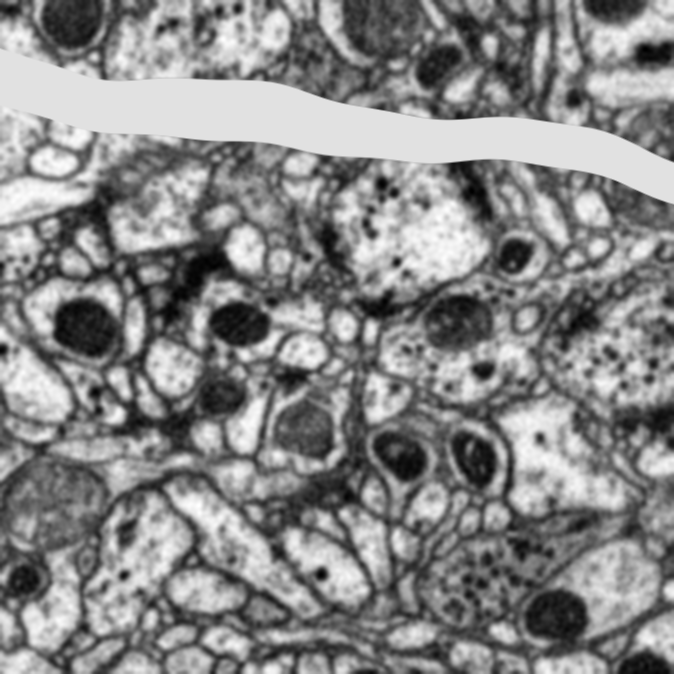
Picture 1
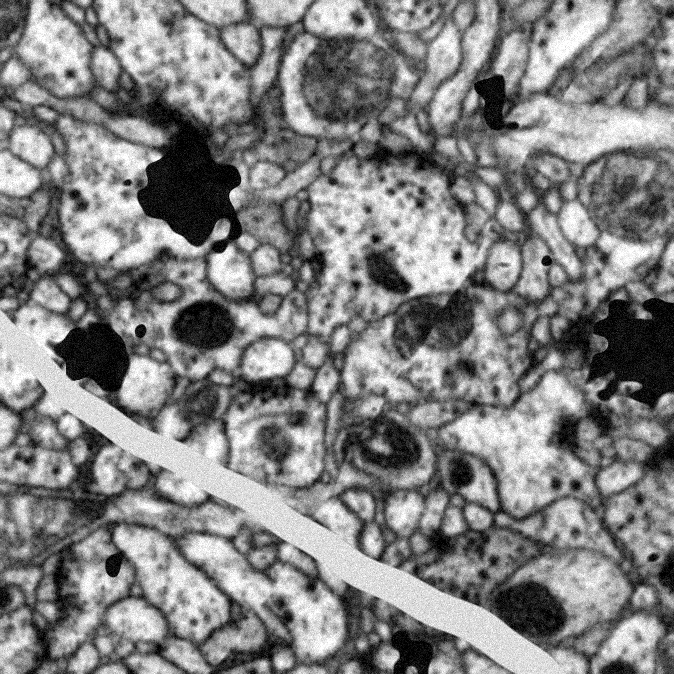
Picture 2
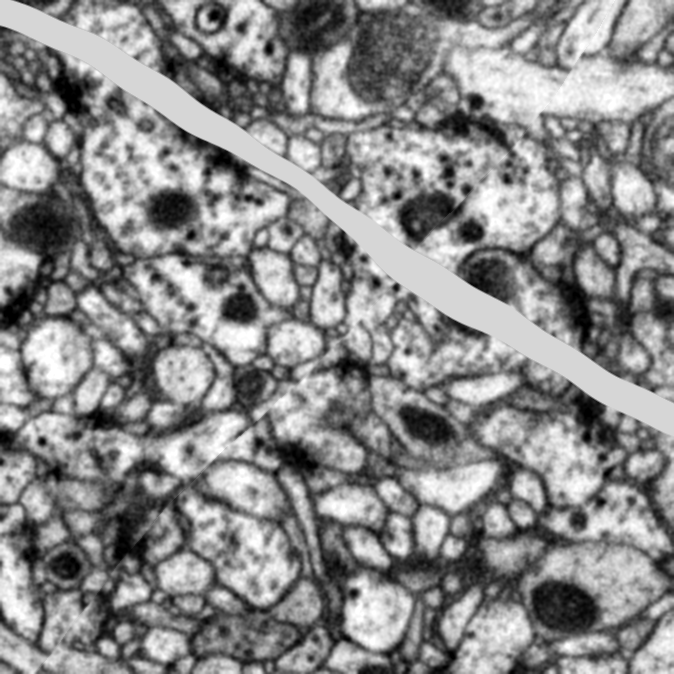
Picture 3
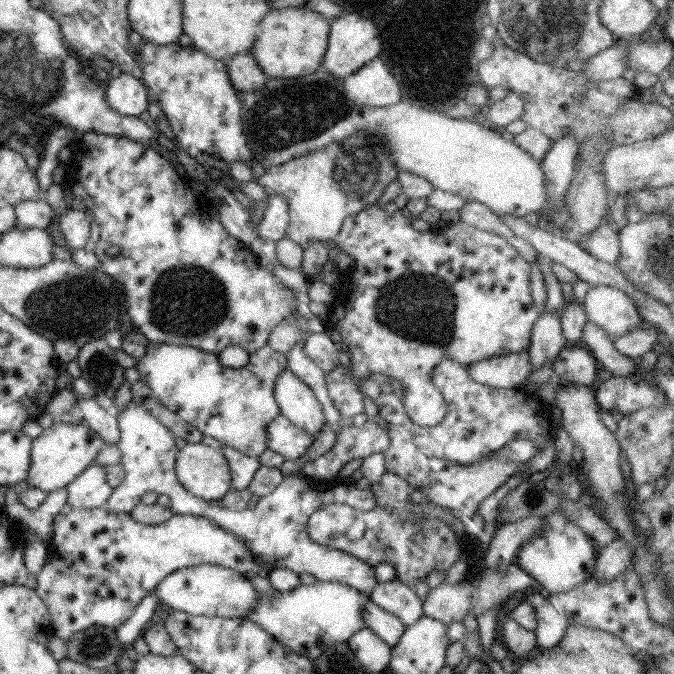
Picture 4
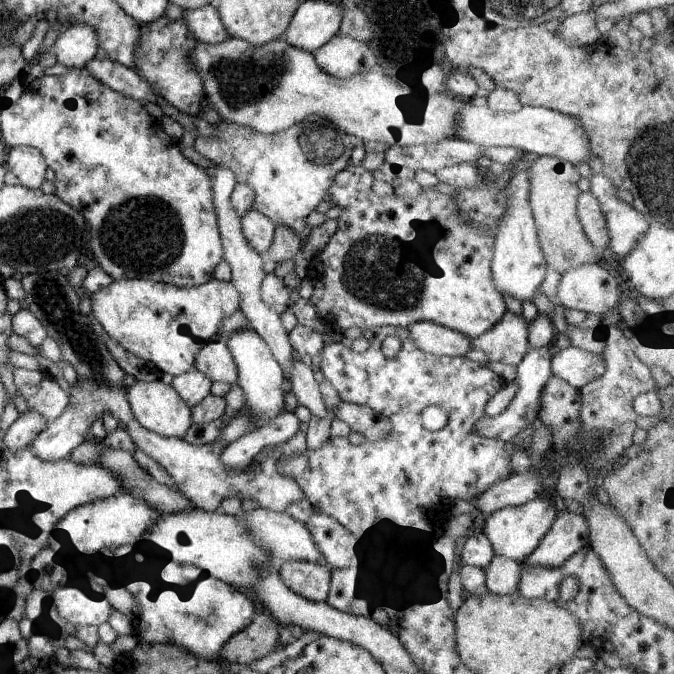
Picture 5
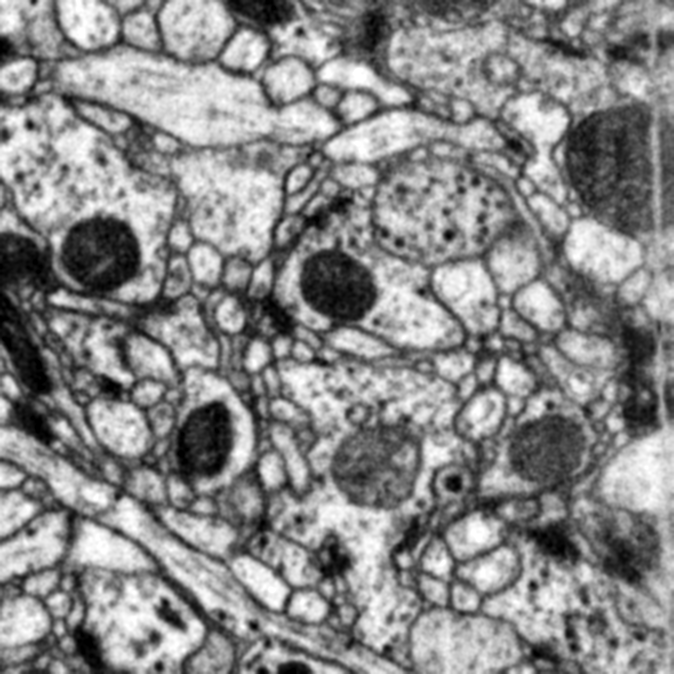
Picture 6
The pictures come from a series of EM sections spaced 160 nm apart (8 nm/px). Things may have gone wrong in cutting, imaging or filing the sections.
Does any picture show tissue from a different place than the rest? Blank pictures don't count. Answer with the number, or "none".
none

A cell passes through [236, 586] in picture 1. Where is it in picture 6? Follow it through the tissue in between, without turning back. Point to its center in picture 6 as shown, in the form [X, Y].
[23, 620]

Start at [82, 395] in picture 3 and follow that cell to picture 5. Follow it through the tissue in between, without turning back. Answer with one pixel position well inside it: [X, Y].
[29, 424]

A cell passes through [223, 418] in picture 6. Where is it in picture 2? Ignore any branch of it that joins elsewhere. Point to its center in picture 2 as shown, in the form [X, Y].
[230, 270]

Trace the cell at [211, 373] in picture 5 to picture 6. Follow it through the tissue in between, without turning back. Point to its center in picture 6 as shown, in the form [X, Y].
[148, 360]

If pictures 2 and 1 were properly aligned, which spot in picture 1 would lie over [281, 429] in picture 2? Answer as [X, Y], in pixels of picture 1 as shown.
[312, 416]

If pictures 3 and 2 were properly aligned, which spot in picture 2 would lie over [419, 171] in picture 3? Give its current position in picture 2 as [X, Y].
[372, 202]

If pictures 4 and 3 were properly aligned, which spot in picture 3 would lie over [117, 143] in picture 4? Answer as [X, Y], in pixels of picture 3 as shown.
[111, 31]

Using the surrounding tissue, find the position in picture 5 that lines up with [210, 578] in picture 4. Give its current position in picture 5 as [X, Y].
[154, 513]

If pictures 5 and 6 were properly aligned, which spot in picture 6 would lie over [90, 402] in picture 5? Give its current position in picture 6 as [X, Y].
[44, 422]

